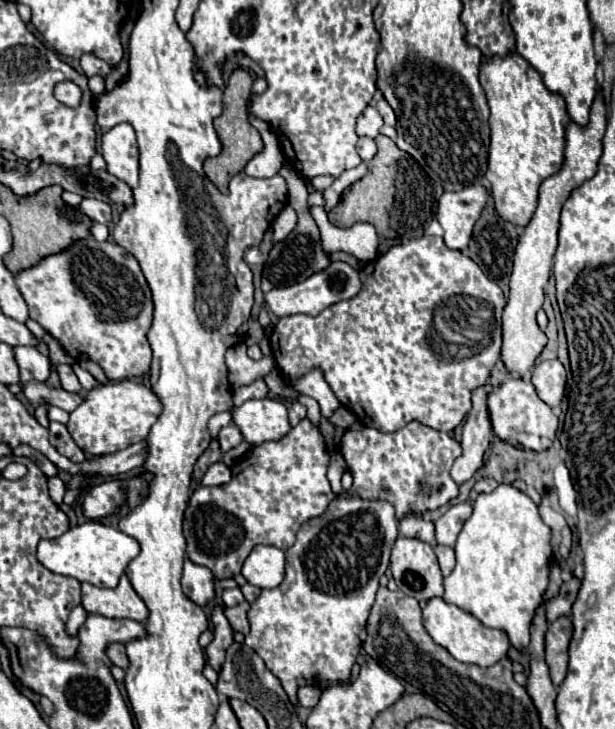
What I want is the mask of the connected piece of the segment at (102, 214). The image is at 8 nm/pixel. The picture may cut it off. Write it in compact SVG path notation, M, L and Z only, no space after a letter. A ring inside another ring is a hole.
M83 199L79 209L91 217L93 221L99 221L99 223L109 223L111 221L111 209L109 209L109 203L105 201L97 201L97 199Z

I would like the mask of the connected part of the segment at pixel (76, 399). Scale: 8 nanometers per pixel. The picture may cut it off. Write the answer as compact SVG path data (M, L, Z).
M23 383L23 393L29 399L29 403L33 407L41 407L41 405L57 405L65 411L73 411L83 399L79 393L69 393L65 389L59 387L49 387L45 383Z

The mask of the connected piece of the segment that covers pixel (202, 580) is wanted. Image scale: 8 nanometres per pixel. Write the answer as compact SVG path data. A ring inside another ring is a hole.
M185 559L181 585L183 585L183 593L199 607L205 607L215 597L213 573L207 567L191 563L189 559Z

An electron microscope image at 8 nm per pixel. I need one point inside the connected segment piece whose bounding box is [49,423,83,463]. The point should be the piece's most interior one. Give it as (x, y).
(60, 439)

